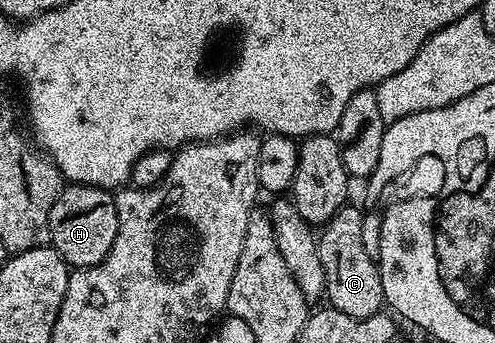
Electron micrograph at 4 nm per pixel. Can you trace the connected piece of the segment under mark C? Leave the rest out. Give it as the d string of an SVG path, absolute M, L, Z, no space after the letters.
M345 203L328 224L319 230L320 258L326 271L326 301L331 308L342 311L354 319L373 317L385 308L380 267L375 256L368 254L364 242L364 213L352 203Z

